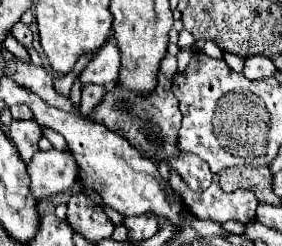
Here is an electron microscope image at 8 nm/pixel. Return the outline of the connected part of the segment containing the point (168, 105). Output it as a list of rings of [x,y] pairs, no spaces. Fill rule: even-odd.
[[[166,54],[162,58],[162,62],[160,62],[158,84],[156,84],[156,88],[152,92],[138,94],[136,90],[128,90],[120,82],[114,82],[110,86],[110,90],[104,94],[102,102],[90,112],[88,120],[104,124],[112,132],[118,132],[136,150],[140,150],[146,158],[154,160],[156,164],[158,162],[168,162],[168,168],[180,172],[184,182],[192,190],[206,190],[210,186],[210,182],[212,182],[212,174],[210,174],[208,164],[202,158],[198,158],[196,154],[186,154],[186,152],[182,152],[178,148],[178,132],[180,132],[182,114],[178,110],[178,100],[170,94],[170,78],[176,72],[178,72],[176,56]]]

